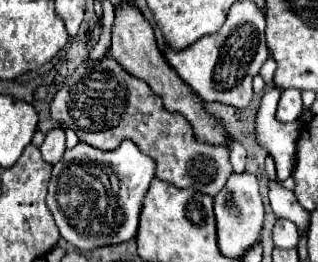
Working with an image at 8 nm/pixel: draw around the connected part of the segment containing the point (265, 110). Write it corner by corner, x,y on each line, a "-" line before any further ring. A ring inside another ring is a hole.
271,88
263,94
257,112
257,142
273,156
277,166
277,178
287,180
293,174
297,138
300,136
300,123
282,123
275,118
281,88

